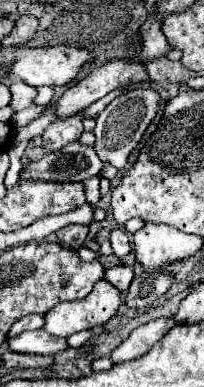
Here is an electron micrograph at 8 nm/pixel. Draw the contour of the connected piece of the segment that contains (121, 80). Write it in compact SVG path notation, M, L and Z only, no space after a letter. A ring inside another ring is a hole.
M135 60L107 62L105 66L95 68L89 76L81 78L73 86L65 88L59 100L43 106L43 114L53 110L57 120L69 118L73 114L79 114L81 110L85 110L87 106L91 106L93 102L97 102L99 98L115 90L117 86L125 86L141 80L147 80L147 72L143 64Z

